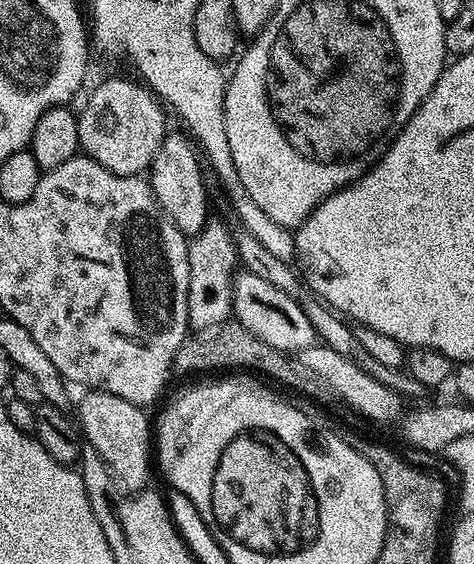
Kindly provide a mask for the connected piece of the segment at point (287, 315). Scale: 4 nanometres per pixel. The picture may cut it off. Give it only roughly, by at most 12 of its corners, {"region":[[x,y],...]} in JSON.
{"region":[[259,275],[232,278],[235,324],[280,352],[318,338],[305,306]]}

